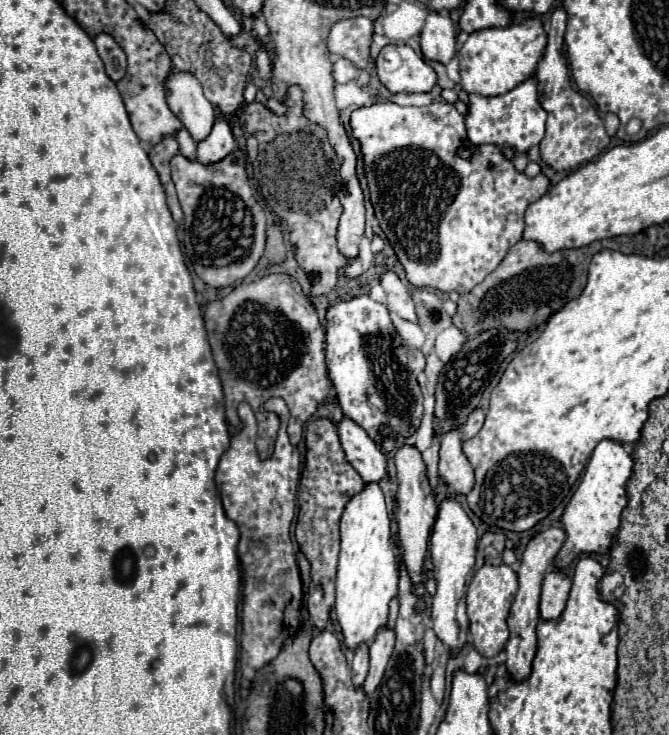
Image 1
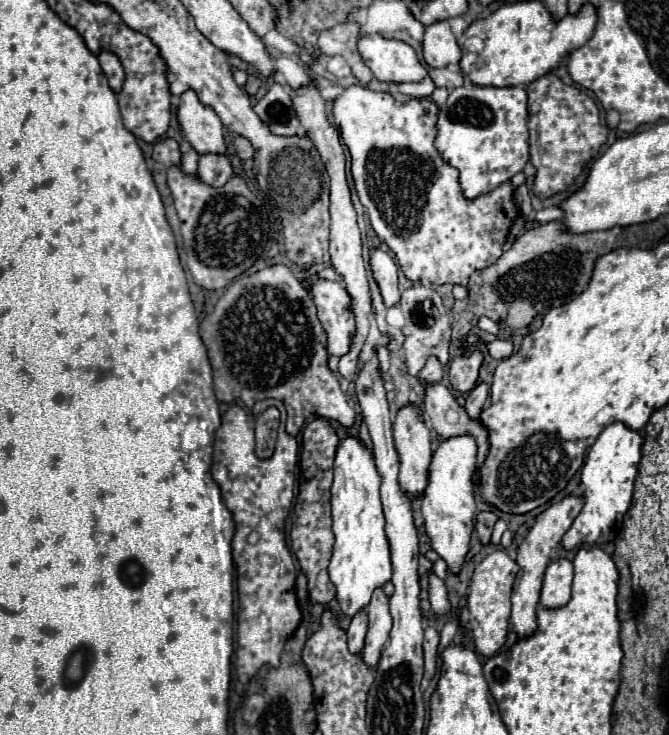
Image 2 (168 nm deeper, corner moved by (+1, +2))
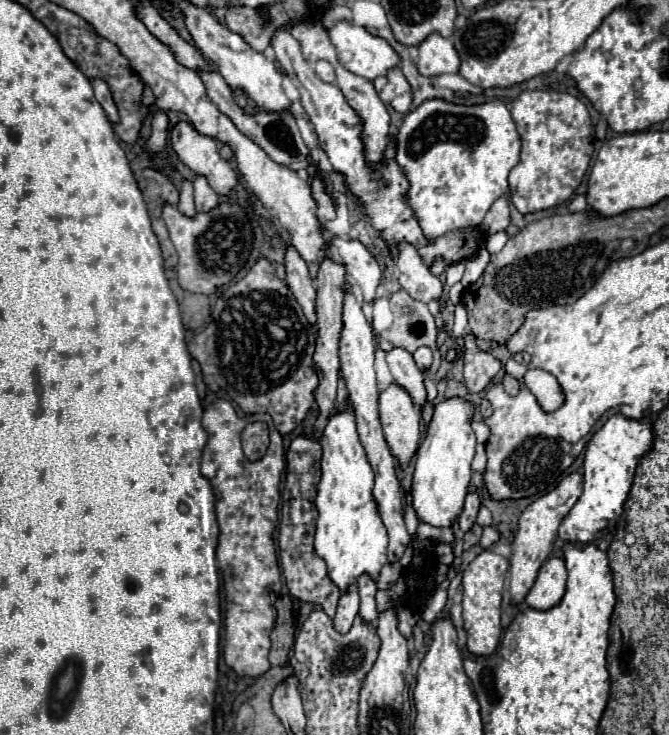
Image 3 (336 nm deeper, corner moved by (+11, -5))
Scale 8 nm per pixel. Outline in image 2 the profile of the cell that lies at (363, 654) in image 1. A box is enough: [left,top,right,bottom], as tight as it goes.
[347,610,367,652]

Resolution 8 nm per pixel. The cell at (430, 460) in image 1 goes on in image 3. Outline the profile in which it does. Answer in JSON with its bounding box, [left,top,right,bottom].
[413,347,433,371]

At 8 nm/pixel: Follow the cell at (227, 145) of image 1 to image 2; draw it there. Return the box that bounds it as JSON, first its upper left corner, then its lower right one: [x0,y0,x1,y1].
[197,154,233,188]

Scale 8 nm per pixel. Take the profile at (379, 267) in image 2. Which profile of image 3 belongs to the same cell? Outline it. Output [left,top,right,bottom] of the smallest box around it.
[331,237,381,303]

